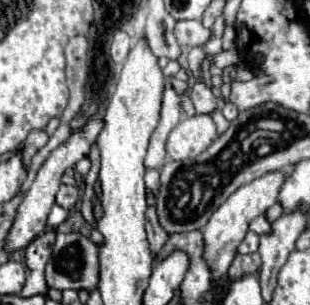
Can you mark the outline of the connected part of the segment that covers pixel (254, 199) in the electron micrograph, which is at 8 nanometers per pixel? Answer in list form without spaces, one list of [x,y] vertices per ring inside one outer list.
[[[271,171],[243,187],[239,187],[209,219],[209,223],[205,225],[205,231],[203,231],[203,237],[205,237],[205,261],[209,263],[211,267],[211,273],[215,279],[223,279],[235,253],[237,253],[237,245],[239,241],[243,241],[245,233],[249,231],[249,223],[263,215],[271,205],[277,203],[277,195],[279,195],[279,189],[285,181],[285,175],[281,171]]]

